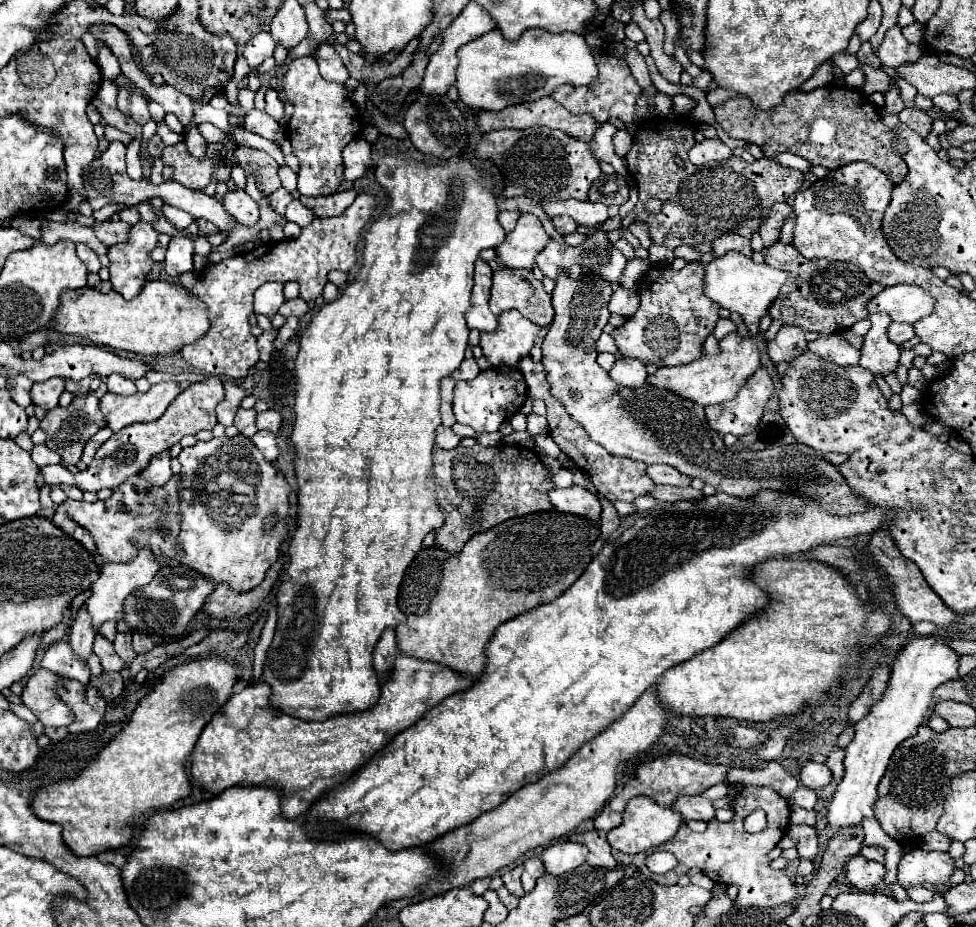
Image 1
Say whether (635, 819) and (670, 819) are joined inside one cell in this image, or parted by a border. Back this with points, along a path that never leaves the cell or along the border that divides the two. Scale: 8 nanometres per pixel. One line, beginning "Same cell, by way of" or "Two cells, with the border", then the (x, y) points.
Same cell, by way of (653, 823)

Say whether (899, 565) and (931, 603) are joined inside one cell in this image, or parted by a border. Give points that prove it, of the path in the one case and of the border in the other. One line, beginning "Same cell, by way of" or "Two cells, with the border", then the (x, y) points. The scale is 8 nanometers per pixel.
Same cell, by way of (909, 595)

